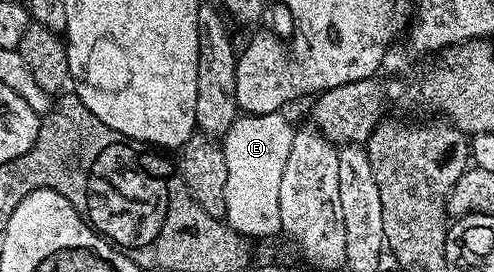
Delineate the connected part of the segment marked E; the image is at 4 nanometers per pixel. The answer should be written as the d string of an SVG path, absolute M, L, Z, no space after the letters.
M283 112L237 116L230 131L222 138L227 168L223 220L235 233L249 239L272 237L282 229L278 215L278 187L282 184L282 171L290 155L294 132L294 125L284 116Z

